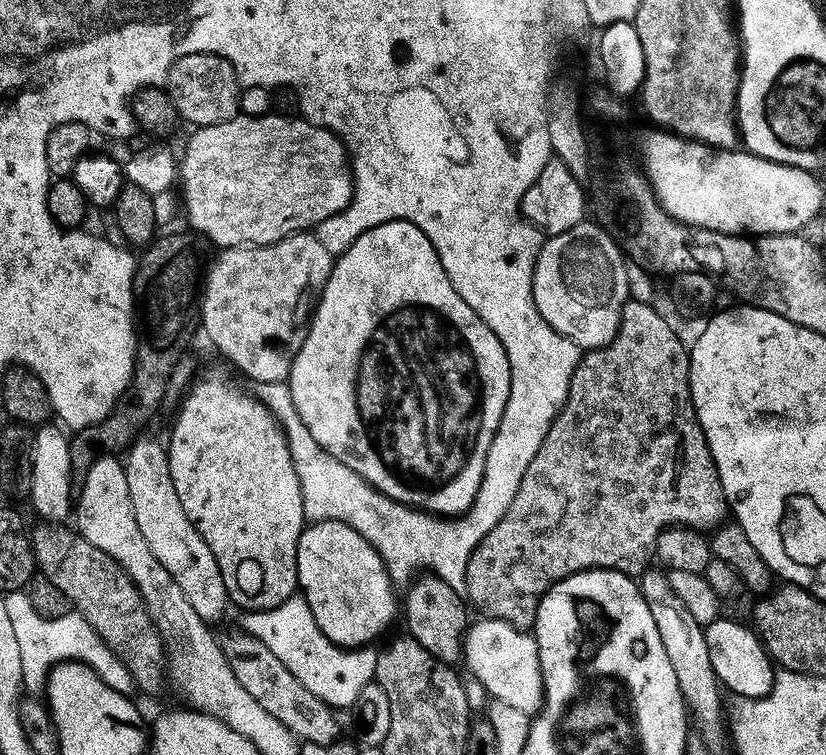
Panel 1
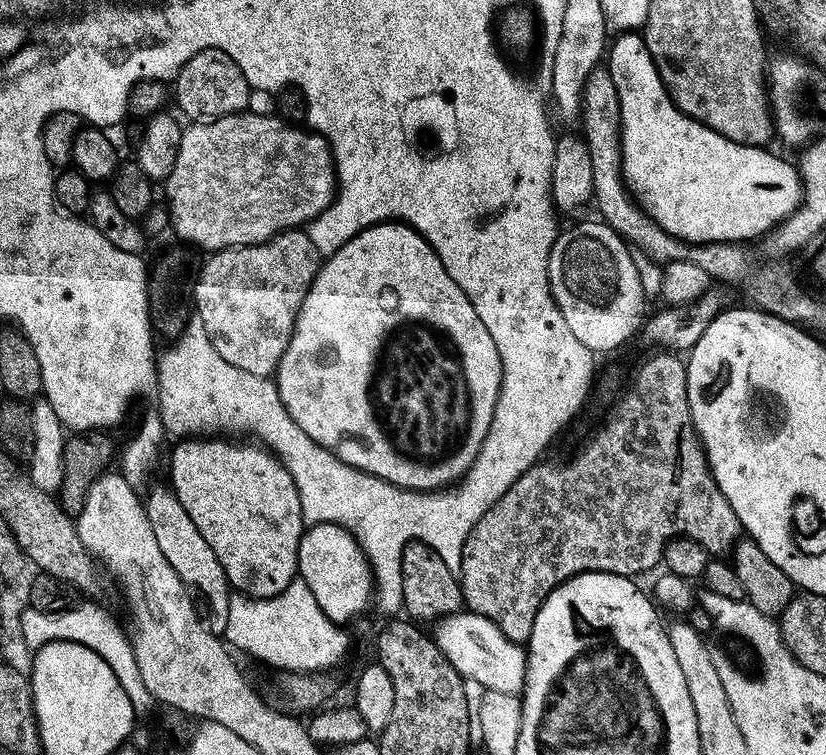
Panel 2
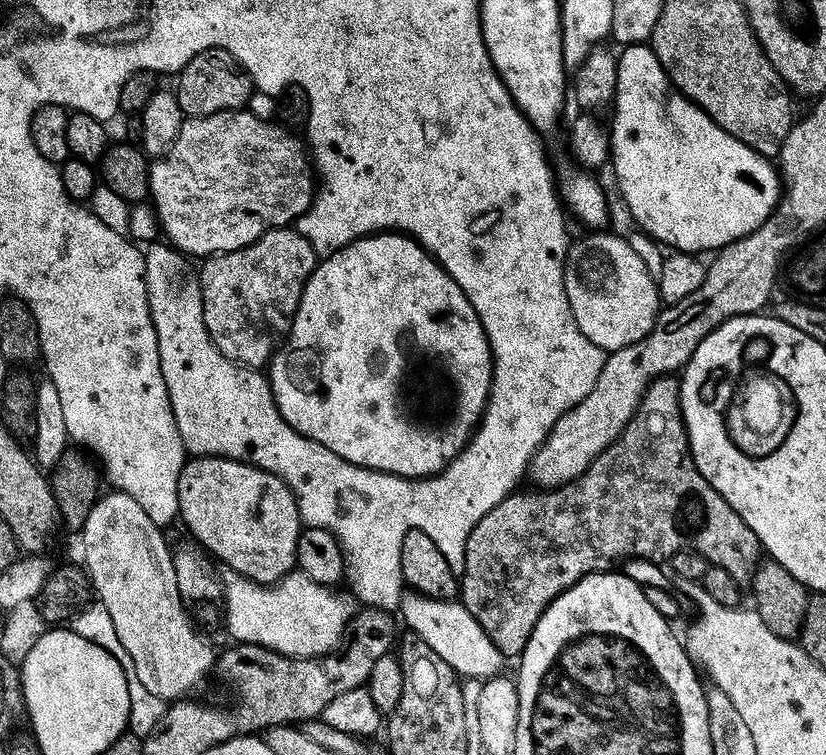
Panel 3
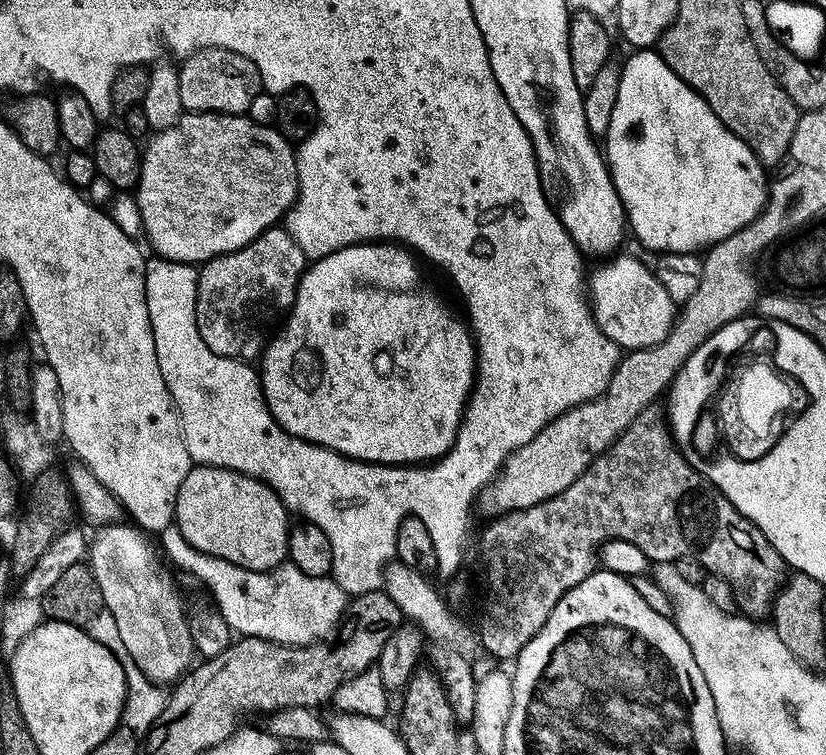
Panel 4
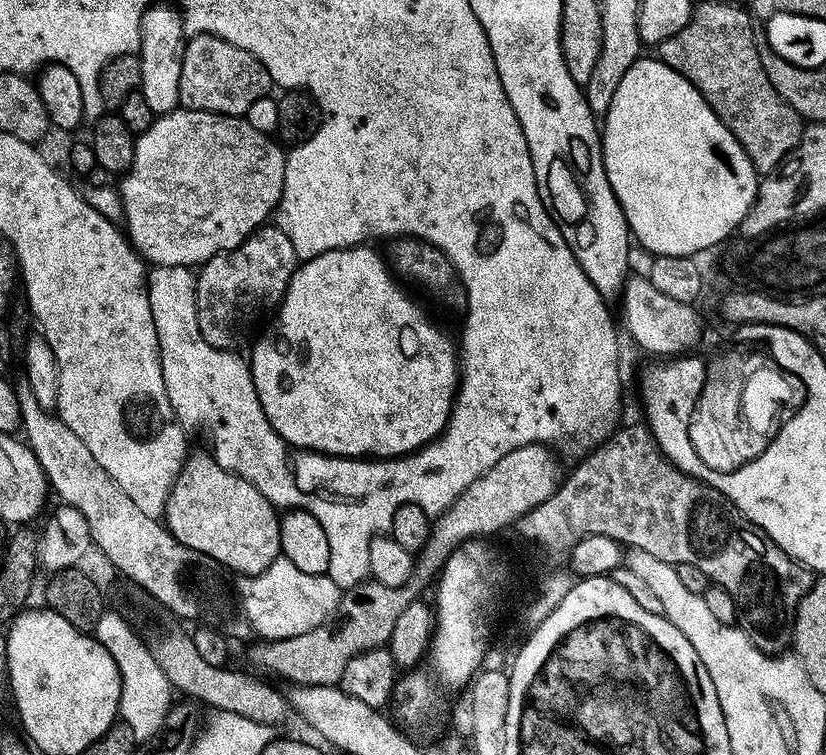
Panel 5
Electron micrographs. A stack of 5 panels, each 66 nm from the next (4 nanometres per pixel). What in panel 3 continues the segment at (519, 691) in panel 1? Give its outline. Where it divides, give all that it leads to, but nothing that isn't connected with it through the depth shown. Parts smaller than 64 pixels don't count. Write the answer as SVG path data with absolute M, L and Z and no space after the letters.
M408 590L400 597L398 616L402 624L404 619L403 627L426 642L460 678L501 675L503 668L500 667L506 664L506 657L498 650L498 646L494 646L494 642L490 642L490 638L486 638L486 630L482 630L482 626L474 622L474 614L470 614L470 610L466 610L455 599L435 600L420 592Z

